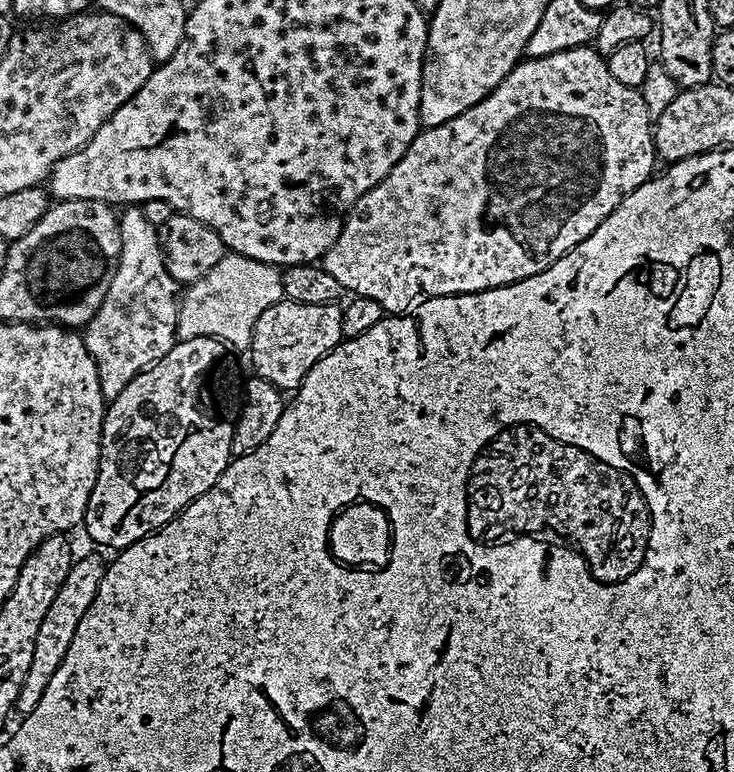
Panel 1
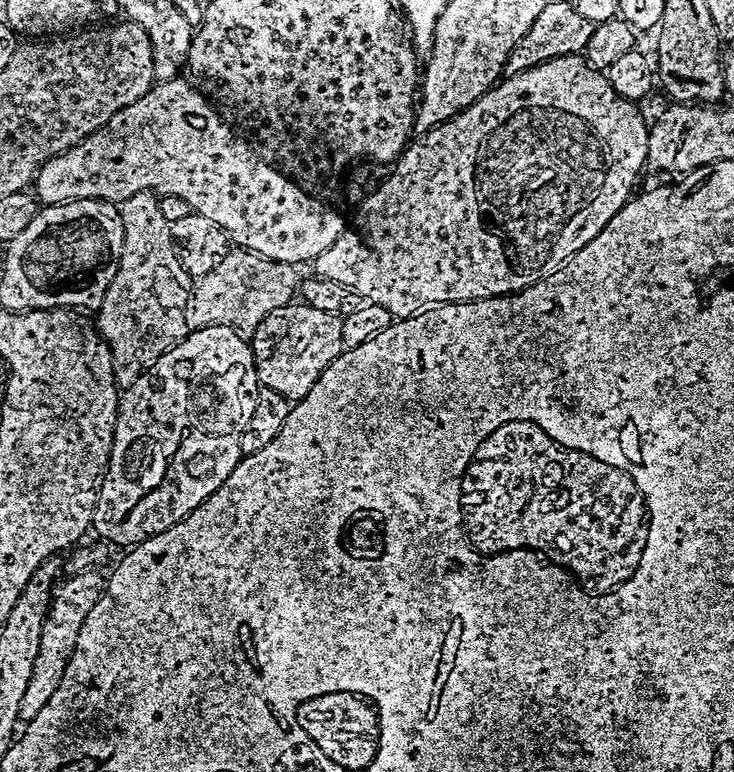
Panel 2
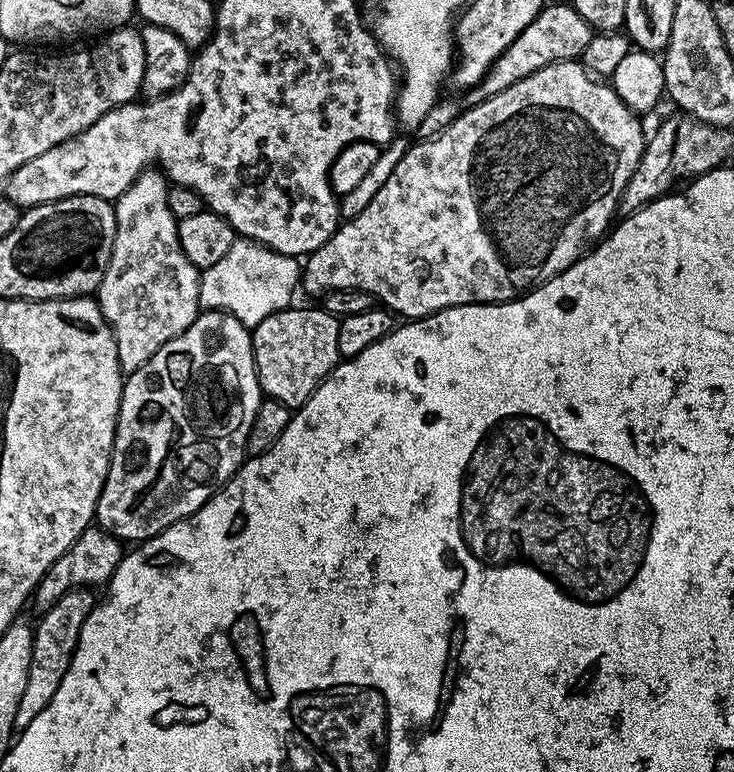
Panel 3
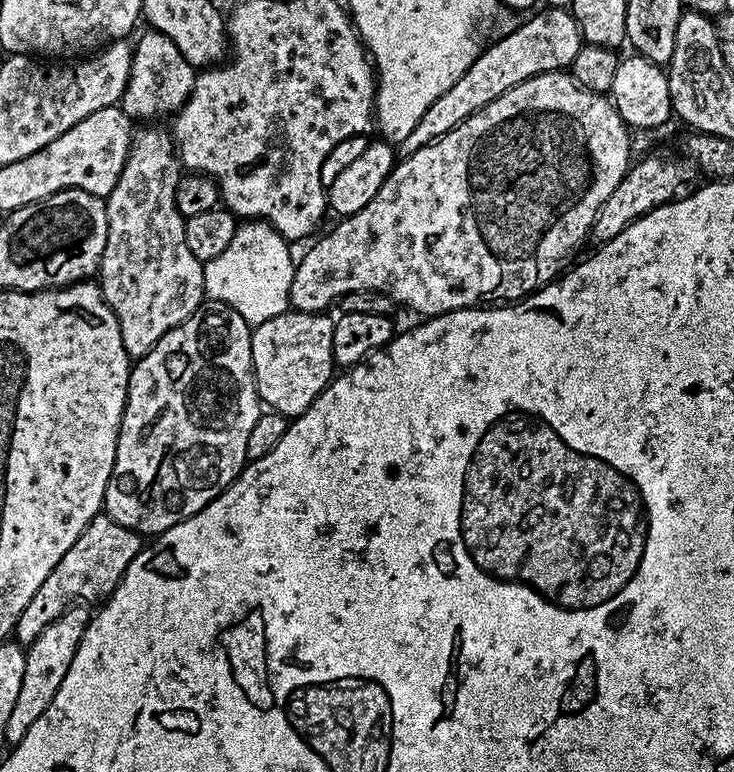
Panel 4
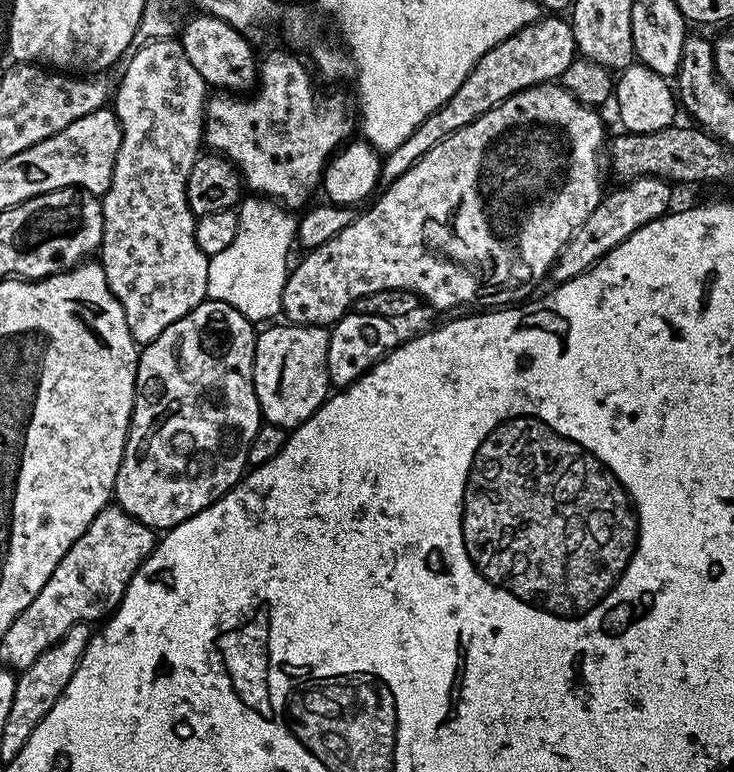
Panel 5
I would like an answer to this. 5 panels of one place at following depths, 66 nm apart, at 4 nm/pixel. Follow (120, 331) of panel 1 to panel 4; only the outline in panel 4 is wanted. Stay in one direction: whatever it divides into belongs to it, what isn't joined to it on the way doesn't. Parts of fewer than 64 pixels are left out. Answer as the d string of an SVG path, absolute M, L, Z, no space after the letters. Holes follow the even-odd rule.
M160 128L137 131L132 137L128 161L114 190L106 197L108 237L100 263L98 283L104 300L118 318L122 340L129 357L145 356L174 326L196 313L205 303L204 264L192 253L184 229L184 216L176 205L176 191L182 179L182 165L173 137Z

